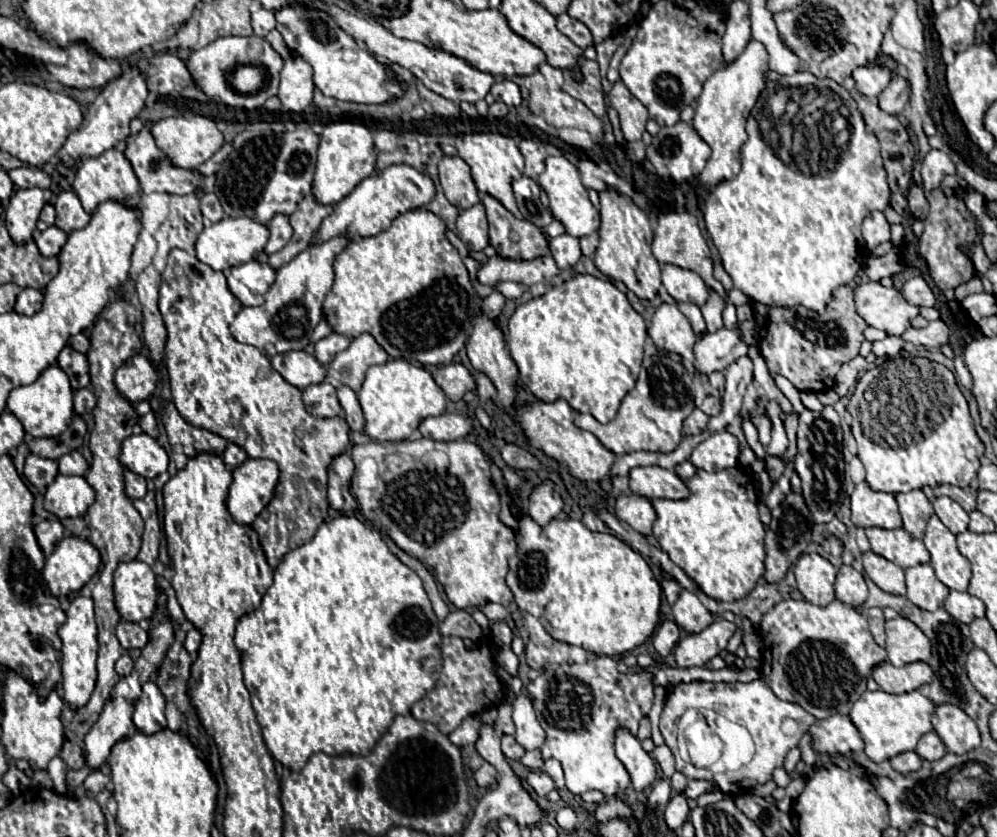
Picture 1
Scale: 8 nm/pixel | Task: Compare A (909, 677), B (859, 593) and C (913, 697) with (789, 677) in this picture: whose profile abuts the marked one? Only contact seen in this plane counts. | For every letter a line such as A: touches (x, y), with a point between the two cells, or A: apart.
A: touches (874, 667)
B: touches (847, 603)
C: touches (856, 700)

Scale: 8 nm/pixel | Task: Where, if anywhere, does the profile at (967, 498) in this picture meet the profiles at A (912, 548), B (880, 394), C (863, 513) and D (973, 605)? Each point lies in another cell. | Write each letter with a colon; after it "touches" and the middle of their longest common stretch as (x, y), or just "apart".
A: apart
B: touches (952, 485)
C: apart
D: apart

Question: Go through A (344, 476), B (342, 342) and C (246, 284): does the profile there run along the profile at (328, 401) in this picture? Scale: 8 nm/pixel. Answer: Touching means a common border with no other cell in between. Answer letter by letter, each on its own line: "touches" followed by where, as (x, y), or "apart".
A: apart
B: apart
C: apart

